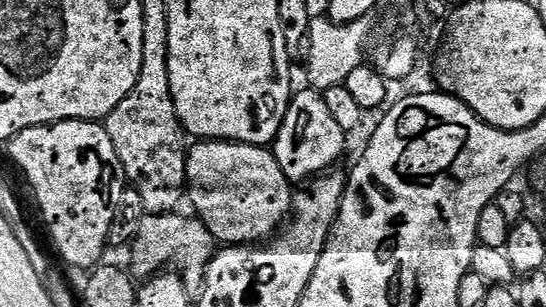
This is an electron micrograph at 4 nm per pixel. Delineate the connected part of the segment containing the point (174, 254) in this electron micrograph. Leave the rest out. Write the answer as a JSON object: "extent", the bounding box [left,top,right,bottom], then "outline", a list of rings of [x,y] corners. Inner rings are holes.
{"extent":[132,213,216,289],"outline":[[[177,213],[152,214],[146,216],[136,234],[134,242],[134,257],[132,264],[138,266],[138,272],[134,275],[137,281],[145,281],[161,271],[170,262],[186,262],[186,268],[182,271],[182,279],[189,289],[197,289],[205,276],[205,268],[216,251],[216,243],[209,233],[207,225],[202,222],[198,228],[190,228],[194,220],[190,216],[178,216]]]}

